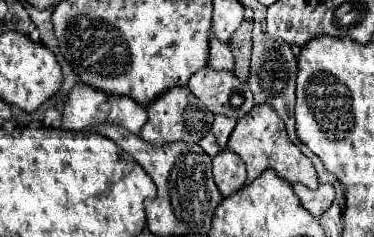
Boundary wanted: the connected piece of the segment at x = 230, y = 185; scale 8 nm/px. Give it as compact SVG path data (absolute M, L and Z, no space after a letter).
M223 147L213 157L213 177L215 177L215 183L223 197L231 195L233 191L237 191L239 187L243 187L247 183L245 165L241 163L239 155L235 155L227 147Z

